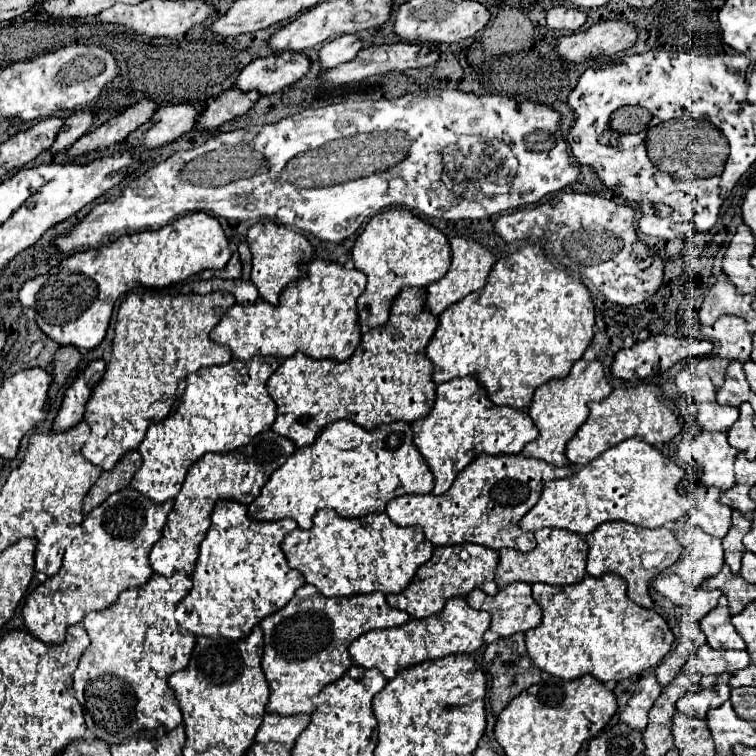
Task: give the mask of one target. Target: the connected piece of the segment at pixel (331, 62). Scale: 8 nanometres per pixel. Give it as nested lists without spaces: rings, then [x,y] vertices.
[[[345,34],[345,36],[337,36],[329,42],[325,42],[319,50],[319,62],[321,68],[333,68],[341,62],[347,62],[351,58],[357,56],[357,52],[361,50],[363,42],[353,36],[353,34]]]

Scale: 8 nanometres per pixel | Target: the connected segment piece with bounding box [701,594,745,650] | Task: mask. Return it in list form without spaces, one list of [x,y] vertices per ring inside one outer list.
[[[725,594],[719,598],[719,604],[701,620],[701,630],[707,636],[707,644],[711,648],[731,648],[743,650],[745,642],[731,624],[731,614],[727,606]]]

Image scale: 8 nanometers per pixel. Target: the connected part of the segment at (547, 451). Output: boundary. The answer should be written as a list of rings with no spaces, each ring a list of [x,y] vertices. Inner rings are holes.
[[[577,360],[565,380],[551,380],[545,386],[539,386],[529,406],[529,416],[539,430],[539,438],[529,442],[521,454],[529,458],[545,460],[547,464],[553,464],[553,466],[569,466],[569,460],[565,456],[565,446],[581,428],[581,424],[587,420],[589,416],[587,402],[601,402],[611,394],[611,390],[613,388],[605,380],[603,366],[599,360],[593,360],[593,362]]]

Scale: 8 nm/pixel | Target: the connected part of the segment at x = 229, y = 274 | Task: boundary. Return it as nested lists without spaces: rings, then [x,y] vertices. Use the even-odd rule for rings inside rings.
[[[237,252],[231,256],[231,260],[227,262],[227,266],[223,270],[219,270],[219,276],[221,278],[229,278],[229,280],[241,278],[241,260],[239,260]]]

